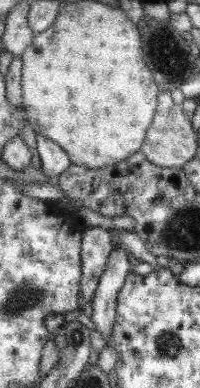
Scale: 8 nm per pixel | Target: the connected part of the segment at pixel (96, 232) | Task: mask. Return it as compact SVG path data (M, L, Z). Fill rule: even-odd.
M88 227L80 238L80 258L82 259L82 276L78 280L80 308L92 300L93 292L102 274L106 259L113 250L110 233L100 227Z

